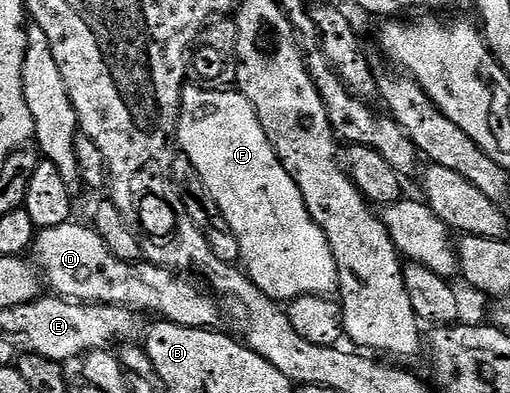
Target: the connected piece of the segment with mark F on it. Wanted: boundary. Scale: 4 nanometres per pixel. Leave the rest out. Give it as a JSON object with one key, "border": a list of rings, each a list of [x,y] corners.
{"border":[[[195,83],[185,84],[184,94],[180,97],[180,125],[176,129],[176,139],[179,152],[184,153],[186,159],[190,159],[190,163],[194,163],[194,171],[198,171],[202,183],[206,183],[206,191],[210,191],[210,195],[214,195],[214,203],[218,203],[218,211],[222,211],[222,215],[226,215],[226,223],[230,223],[230,231],[234,231],[234,235],[238,239],[240,261],[242,262],[242,269],[244,265],[245,271],[248,272],[245,273],[247,280],[255,283],[270,300],[281,303],[287,303],[306,295],[326,297],[337,292],[340,280],[338,279],[338,267],[334,263],[330,243],[326,239],[322,227],[318,227],[318,223],[310,215],[310,211],[302,199],[302,191],[296,186],[294,179],[286,171],[286,167],[282,167],[282,163],[278,159],[266,131],[262,131],[262,123],[258,119],[256,108],[244,98],[243,93],[233,91],[231,88],[201,89]]]}

